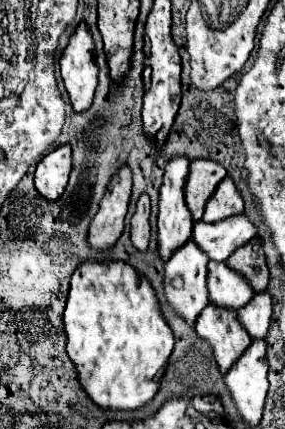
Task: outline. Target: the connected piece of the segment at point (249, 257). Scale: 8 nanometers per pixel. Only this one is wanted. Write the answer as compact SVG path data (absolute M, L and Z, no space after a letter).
M253 237L249 243L239 247L227 259L227 263L229 263L229 267L237 269L237 273L241 273L257 293L267 289L267 285L269 285L269 267L267 267L265 251L263 251L263 245L261 245L259 237Z

